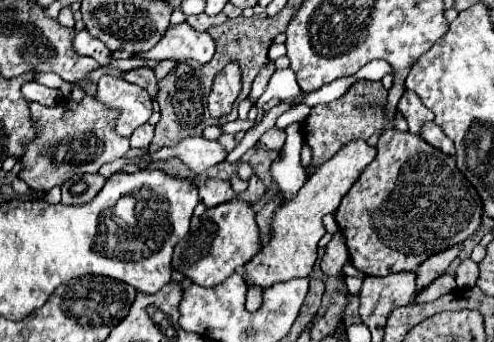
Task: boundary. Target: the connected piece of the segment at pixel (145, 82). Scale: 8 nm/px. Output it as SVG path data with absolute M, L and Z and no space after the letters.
M133 68L129 72L123 72L121 78L127 80L127 82L131 82L131 84L137 84L137 86L145 88L151 94L151 98L155 98L157 78L155 78L155 74L153 74L151 68Z

